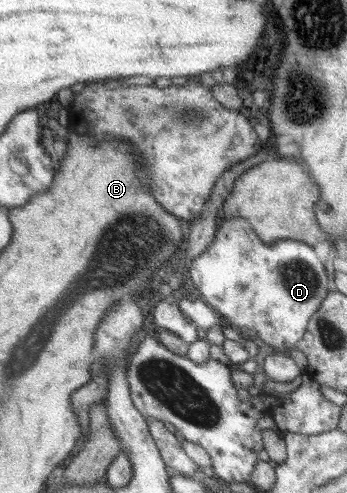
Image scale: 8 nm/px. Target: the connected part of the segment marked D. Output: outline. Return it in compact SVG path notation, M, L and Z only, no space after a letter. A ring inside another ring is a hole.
M241 217L220 219L215 238L207 250L192 258L189 278L201 292L206 304L225 317L231 327L245 330L261 338L264 344L273 347L275 351L286 353L298 347L329 290L325 265L312 246L293 240L278 240L267 244L254 231L250 221Z

